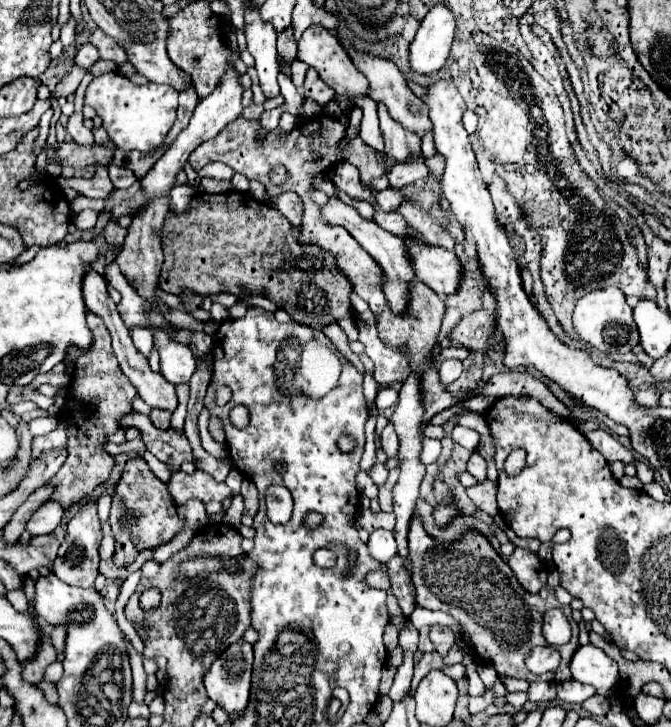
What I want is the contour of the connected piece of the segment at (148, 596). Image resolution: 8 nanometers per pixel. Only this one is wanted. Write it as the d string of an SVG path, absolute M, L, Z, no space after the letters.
M148 588L148 590L144 590L144 592L140 594L140 608L146 610L146 612L152 612L152 610L158 608L160 598L162 598L162 596L160 596L158 588Z

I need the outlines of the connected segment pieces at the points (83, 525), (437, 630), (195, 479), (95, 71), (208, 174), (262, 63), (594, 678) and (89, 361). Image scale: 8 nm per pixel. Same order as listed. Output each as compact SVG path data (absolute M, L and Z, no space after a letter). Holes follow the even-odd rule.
M88 502L84 504L74 518L68 524L68 534L66 540L62 542L60 550L58 550L58 558L56 558L56 566L54 566L54 574L70 584L70 586L80 586L80 588L90 588L98 576L98 546L102 542L102 532L100 532L100 520L98 520L98 508L96 502Z
M432 626L430 628L430 640L436 646L436 652L440 656L446 656L452 644L456 642L456 636L446 628L446 626Z
M180 470L172 474L172 480L168 482L168 490L176 504L184 504L190 498L198 498L202 502L210 502L210 500L222 502L234 496L224 482L216 482L204 470L196 470L194 474L186 474Z
M98 60L98 62L90 68L90 74L92 74L92 76L102 76L102 74L106 74L106 72L116 72L116 70L118 70L116 64L110 64L108 60Z
M210 162L200 172L200 178L214 178L214 180L230 180L234 176L234 170L222 162Z
M246 2L246 16L244 16L244 34L248 52L256 60L256 72L260 78L262 92L266 98L274 98L280 94L276 76L278 76L278 62L276 62L276 32L270 22L260 18L260 8L252 2Z
M592 644L580 646L576 650L570 664L570 672L574 680L582 684L592 684L602 696L612 696L620 686L618 664Z
M88 314L86 320L94 334L94 346L90 352L82 354L76 360L76 372L72 376L66 396L70 404L66 410L62 410L62 418L68 420L68 458L58 474L50 480L56 486L52 500L58 500L64 510L80 502L80 498L86 498L96 486L108 480L114 460L108 452L102 450L102 444L106 440L106 434L112 434L116 428L120 428L118 420L132 410L130 400L136 396L136 388L122 374L120 364L112 352L110 332L104 328L102 318L96 314ZM82 408L86 410L86 416L78 414L78 410Z

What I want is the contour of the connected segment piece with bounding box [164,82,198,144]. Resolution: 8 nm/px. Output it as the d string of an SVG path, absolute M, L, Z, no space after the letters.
M190 82L190 88L186 88L186 90L182 90L182 92L180 92L178 118L176 118L176 122L174 122L172 130L168 132L168 136L166 136L166 142L164 142L164 144L174 142L174 140L176 140L176 136L178 136L178 134L188 126L188 120L190 120L190 116L192 116L192 112L194 112L194 108L196 108L196 104L198 104L198 96L196 96L196 90L194 90L194 86L192 86L192 82Z

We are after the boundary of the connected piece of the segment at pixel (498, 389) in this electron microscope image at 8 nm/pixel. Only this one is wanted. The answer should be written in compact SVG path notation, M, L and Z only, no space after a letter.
M508 370L502 374L494 374L482 388L478 386L476 390L472 390L472 396L476 394L490 396L490 398L502 398L508 394L510 396L532 396L540 400L546 408L554 410L558 416L564 416L564 418L570 416L570 408L562 404L542 380L534 378L528 372L520 372L520 370Z

